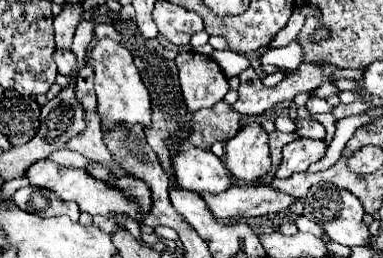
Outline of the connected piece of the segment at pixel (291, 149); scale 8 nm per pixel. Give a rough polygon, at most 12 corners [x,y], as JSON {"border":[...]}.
{"border":[[299,138],[283,148],[277,178],[305,172],[325,142]]}

